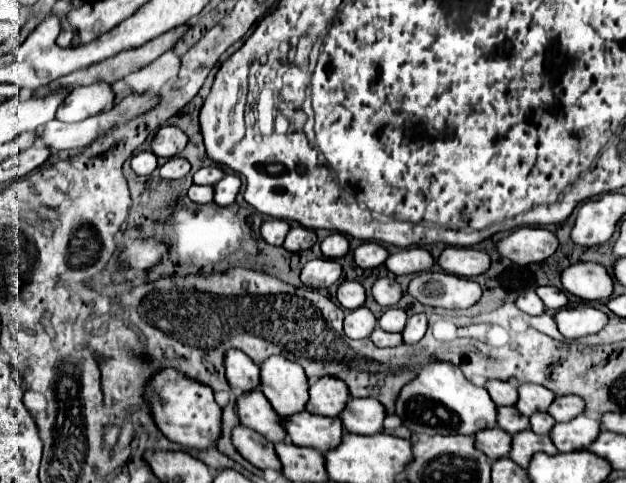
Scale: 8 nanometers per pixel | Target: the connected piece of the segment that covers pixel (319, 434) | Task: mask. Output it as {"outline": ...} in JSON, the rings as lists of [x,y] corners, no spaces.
{"outline":[[[307,411],[283,419],[283,427],[295,445],[311,447],[321,453],[333,449],[343,437],[343,425],[339,417],[323,417]]]}

